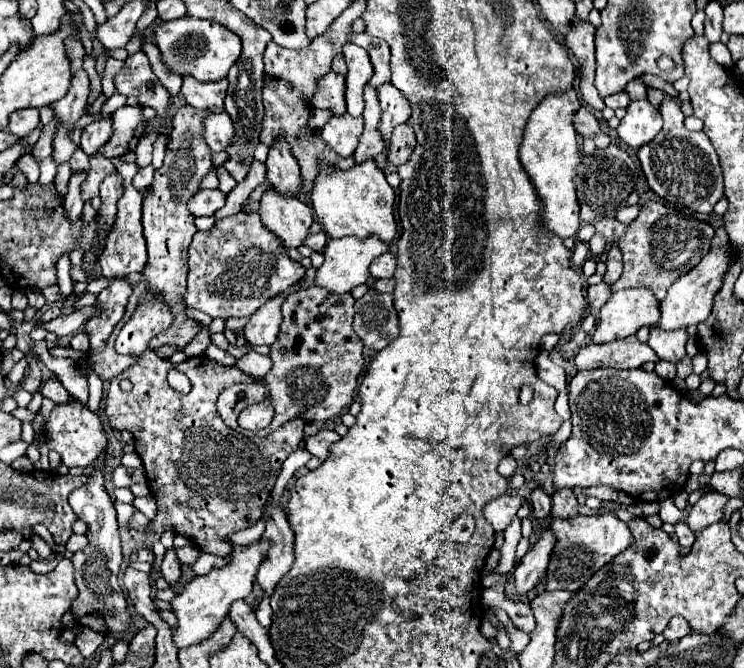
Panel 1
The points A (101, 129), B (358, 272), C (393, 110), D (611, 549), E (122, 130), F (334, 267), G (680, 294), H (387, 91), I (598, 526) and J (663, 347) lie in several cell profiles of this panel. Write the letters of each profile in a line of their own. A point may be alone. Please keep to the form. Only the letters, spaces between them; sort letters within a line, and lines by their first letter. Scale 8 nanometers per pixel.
A
B F
C H
D I
E
G
J

